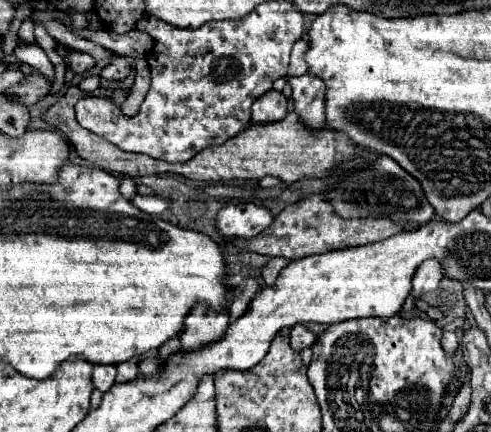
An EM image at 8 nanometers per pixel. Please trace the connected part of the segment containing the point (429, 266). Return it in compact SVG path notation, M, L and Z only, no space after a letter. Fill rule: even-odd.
M434 261L422 263L422 267L418 267L418 271L412 279L412 297L414 297L414 301L418 301L426 293L436 291L440 279L442 279L440 263L434 263Z

